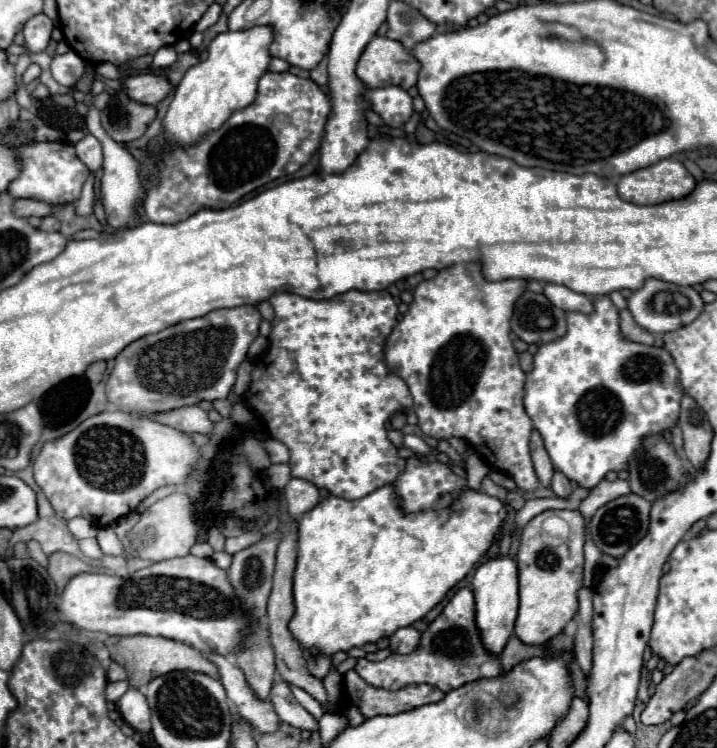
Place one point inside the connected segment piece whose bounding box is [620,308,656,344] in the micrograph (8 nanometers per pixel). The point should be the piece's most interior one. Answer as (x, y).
(631, 330)

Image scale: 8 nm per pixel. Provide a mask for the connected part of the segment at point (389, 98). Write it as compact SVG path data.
M388 86L388 88L366 90L364 98L390 128L402 128L412 116L412 98L402 88Z

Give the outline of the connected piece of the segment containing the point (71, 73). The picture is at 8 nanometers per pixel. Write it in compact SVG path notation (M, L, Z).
M70 50L62 56L54 56L50 68L52 68L52 76L58 84L72 88L84 74L84 60L76 52Z

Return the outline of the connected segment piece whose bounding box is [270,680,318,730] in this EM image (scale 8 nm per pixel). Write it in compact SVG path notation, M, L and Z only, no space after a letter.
M284 680L274 682L270 692L270 702L274 706L274 712L278 718L290 726L306 728L306 730L318 730L318 722L296 702L296 698L290 692L290 686Z

